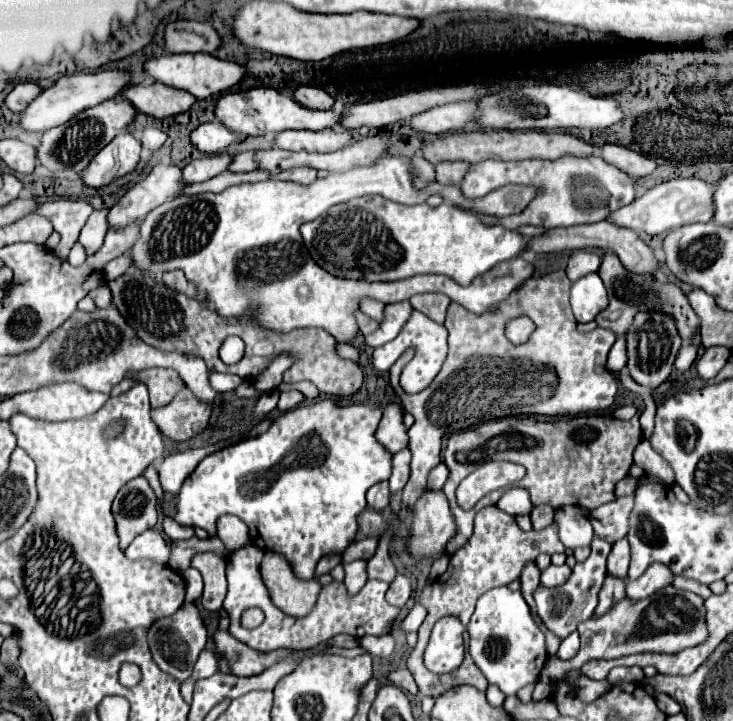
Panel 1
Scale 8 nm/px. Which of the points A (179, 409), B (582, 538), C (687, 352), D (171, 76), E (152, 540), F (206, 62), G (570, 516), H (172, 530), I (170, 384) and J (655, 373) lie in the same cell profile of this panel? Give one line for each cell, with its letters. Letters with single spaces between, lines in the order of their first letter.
A
B G
C
D F
E
H
I
J

